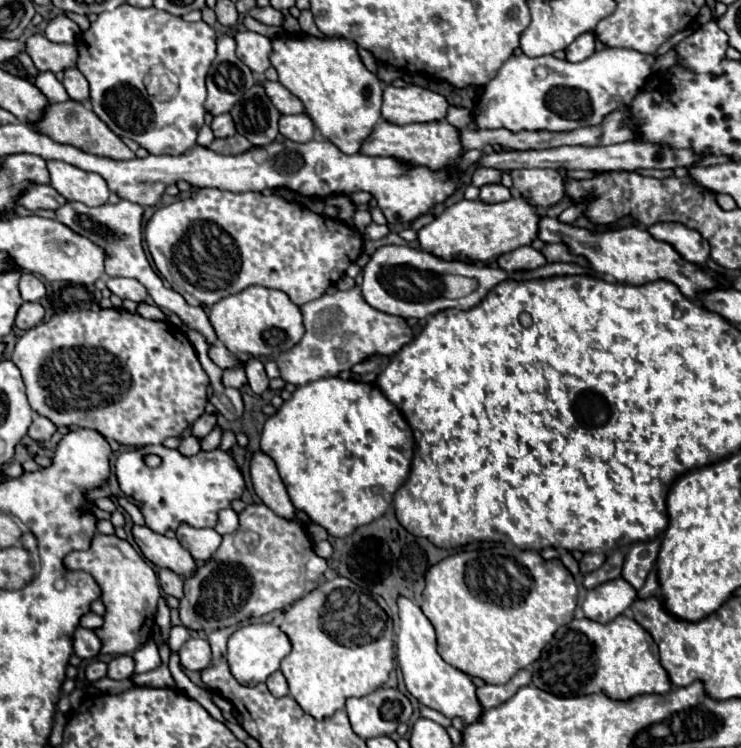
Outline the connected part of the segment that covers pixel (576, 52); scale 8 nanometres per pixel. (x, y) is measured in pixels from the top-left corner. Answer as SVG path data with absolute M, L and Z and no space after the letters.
M591 32L581 34L581 36L565 50L569 62L581 62L581 60L589 58L593 52L595 52L595 36L593 36Z

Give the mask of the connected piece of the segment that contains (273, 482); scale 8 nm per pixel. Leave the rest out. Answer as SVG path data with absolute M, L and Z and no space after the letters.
M259 450L251 456L249 472L251 472L255 494L261 498L261 502L267 504L275 514L295 520L295 506L291 504L291 498L283 488L275 462L265 452Z

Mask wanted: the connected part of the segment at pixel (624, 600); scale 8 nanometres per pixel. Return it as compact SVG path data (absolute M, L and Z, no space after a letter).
M615 578L587 590L581 608L589 620L603 624L623 614L633 604L635 596L637 592L631 588L631 584L627 584L623 578Z

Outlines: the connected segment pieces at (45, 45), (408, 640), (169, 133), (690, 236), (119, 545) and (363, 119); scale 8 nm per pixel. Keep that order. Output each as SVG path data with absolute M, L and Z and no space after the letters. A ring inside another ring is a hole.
M33 34L25 40L25 50L27 54L31 56L33 64L45 72L45 70L51 70L51 72L61 72L63 68L69 68L69 66L75 66L75 44L51 44L45 36L41 34Z
M405 596L397 598L399 608L399 632L397 632L397 664L403 672L405 688L425 706L443 712L447 718L461 716L465 722L475 722L483 708L475 696L475 686L471 678L447 664L437 652L437 638L431 620L423 614L423 610Z
M121 4L111 12L101 12L95 22L91 22L89 30L81 34L77 44L77 68L89 82L89 98L93 112L121 138L129 138L139 142L149 154L183 154L191 146L195 146L197 132L203 126L205 116L205 76L215 58L215 30L201 22L187 22L181 16L173 16L169 12L149 8L135 8L129 4ZM163 64L165 70L173 72L179 82L179 90L173 98L159 100L151 96L145 88L145 76L149 76L151 68Z
M657 222L647 228L647 232L671 244L685 260L691 260L695 264L705 264L709 258L709 242L693 228L687 228L679 222Z
M95 532L91 546L87 550L69 552L63 558L63 566L65 570L89 572L101 588L99 598L105 604L103 626L93 630L101 640L101 654L133 654L151 638L161 588L153 568L137 554L137 550L127 540L121 540L113 534Z
M309 34L279 36L273 38L273 52L269 60L279 74L279 82L303 102L305 112L311 116L321 134L327 140L331 140L343 154L357 154L359 144L371 134L371 128L381 118L381 94L383 94L381 80L373 72L369 72L361 62L357 44L349 38L337 38L337 36L333 38L315 38Z

